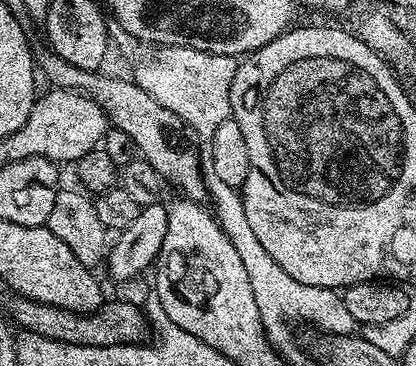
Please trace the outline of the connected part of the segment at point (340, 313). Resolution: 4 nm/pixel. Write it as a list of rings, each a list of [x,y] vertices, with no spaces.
[[[114,20],[108,25],[109,45],[118,52],[119,56],[130,67],[130,78],[136,86],[156,100],[164,108],[178,115],[184,124],[201,141],[200,167],[203,170],[204,183],[208,189],[210,209],[216,215],[216,223],[226,232],[226,236],[238,248],[238,256],[242,256],[242,264],[246,264],[246,272],[250,276],[250,288],[254,288],[254,300],[258,302],[258,312],[264,325],[268,339],[277,348],[291,340],[288,322],[309,322],[316,326],[317,331],[325,334],[351,334],[358,324],[344,311],[330,302],[326,291],[317,286],[300,286],[294,276],[286,276],[278,264],[262,248],[258,236],[250,229],[246,220],[246,208],[241,191],[237,187],[218,180],[214,167],[214,152],[212,138],[214,129],[223,120],[231,117],[230,88],[233,86],[234,72],[237,71],[239,61],[225,54],[206,53],[189,46],[159,45],[154,41],[138,40],[131,36]]]

